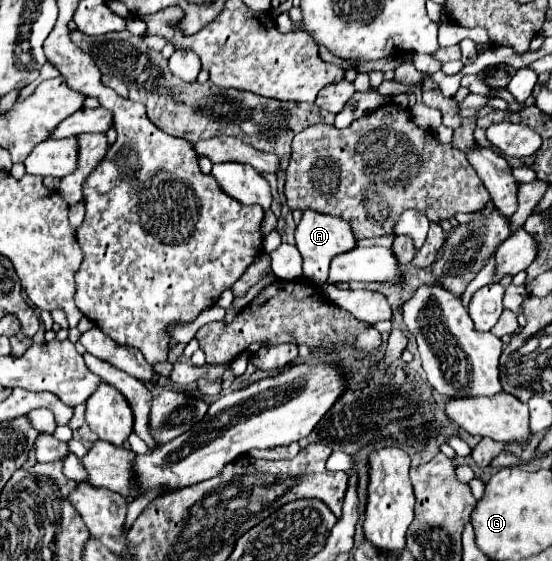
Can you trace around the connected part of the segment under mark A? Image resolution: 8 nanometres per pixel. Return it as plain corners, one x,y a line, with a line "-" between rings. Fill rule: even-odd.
305,210
295,228
295,246
303,256
303,274
317,284
325,284
333,254
341,254
345,250
355,248
355,238
353,238
351,226
345,220
319,214
315,210

